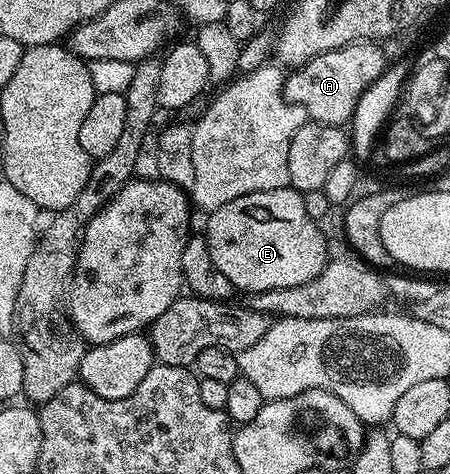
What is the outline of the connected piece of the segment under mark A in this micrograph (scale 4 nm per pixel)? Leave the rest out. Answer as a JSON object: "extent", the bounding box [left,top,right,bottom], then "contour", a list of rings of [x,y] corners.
{"extent":[285,46,386,127],"contour":[[[371,46],[353,47],[352,50],[335,48],[286,73],[285,99],[299,104],[299,108],[307,111],[312,121],[344,127],[353,121],[356,104],[363,92],[378,80],[386,67],[386,53]]]}

